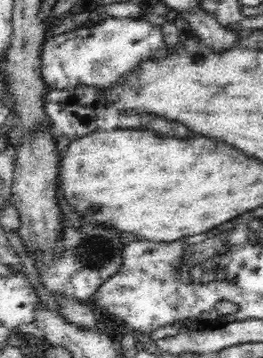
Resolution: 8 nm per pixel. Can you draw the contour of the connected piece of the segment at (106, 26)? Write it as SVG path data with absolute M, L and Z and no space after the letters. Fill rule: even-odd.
M109 17L87 29L69 30L45 41L41 52L41 77L54 90L91 86L101 91L113 87L135 64L150 56L165 56L168 50L160 26L144 19Z

